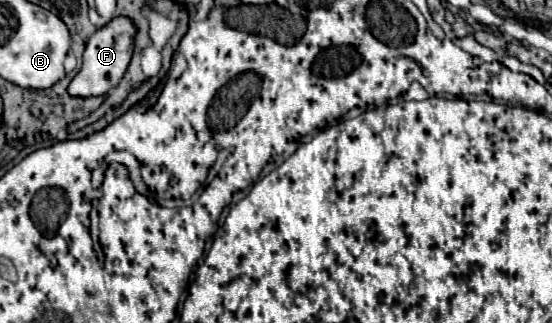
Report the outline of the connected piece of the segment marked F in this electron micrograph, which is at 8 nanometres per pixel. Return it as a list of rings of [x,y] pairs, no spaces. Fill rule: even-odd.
[[[124,16],[114,18],[110,24],[102,26],[100,30],[96,30],[92,34],[90,42],[86,44],[82,68],[72,78],[72,82],[68,86],[68,94],[72,98],[90,98],[90,96],[104,96],[110,88],[114,88],[122,80],[122,76],[124,76],[124,72],[126,72],[126,68],[130,64],[134,32],[136,32],[136,28]]]

